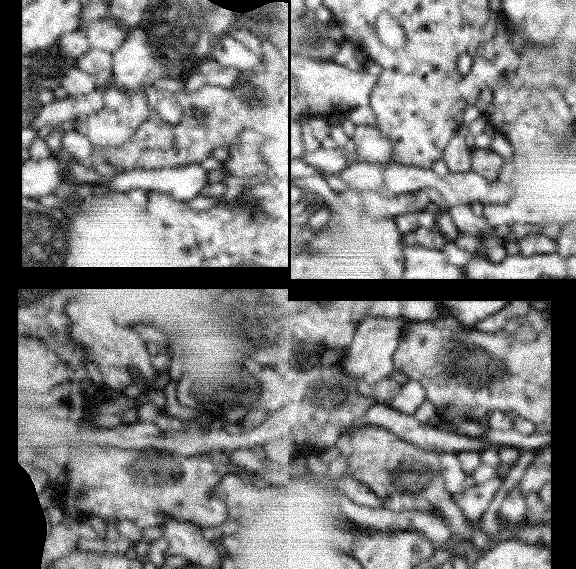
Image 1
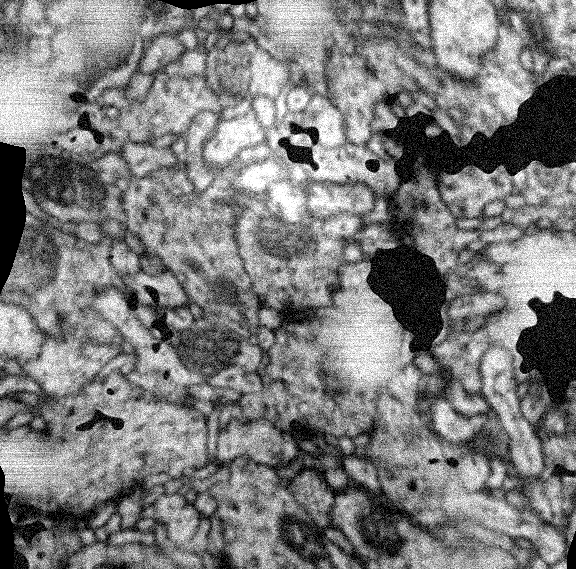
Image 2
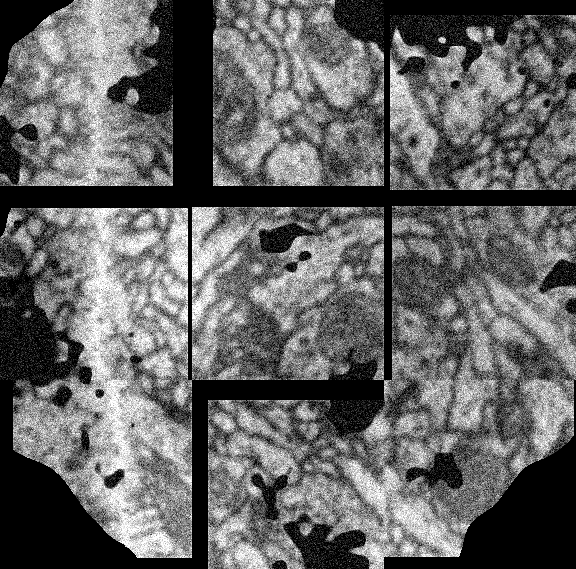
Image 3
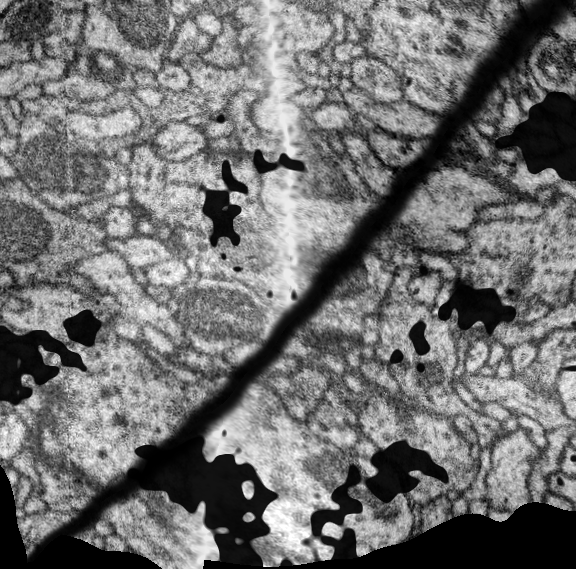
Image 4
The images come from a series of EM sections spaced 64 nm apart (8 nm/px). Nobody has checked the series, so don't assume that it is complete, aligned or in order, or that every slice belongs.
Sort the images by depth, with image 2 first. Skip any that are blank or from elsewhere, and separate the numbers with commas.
2, 4, 1, 3

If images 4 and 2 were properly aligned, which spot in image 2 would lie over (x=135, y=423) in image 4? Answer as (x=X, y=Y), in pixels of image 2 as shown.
(x=119, y=448)

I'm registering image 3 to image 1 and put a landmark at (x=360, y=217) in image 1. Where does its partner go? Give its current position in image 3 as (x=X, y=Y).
(x=199, y=341)

